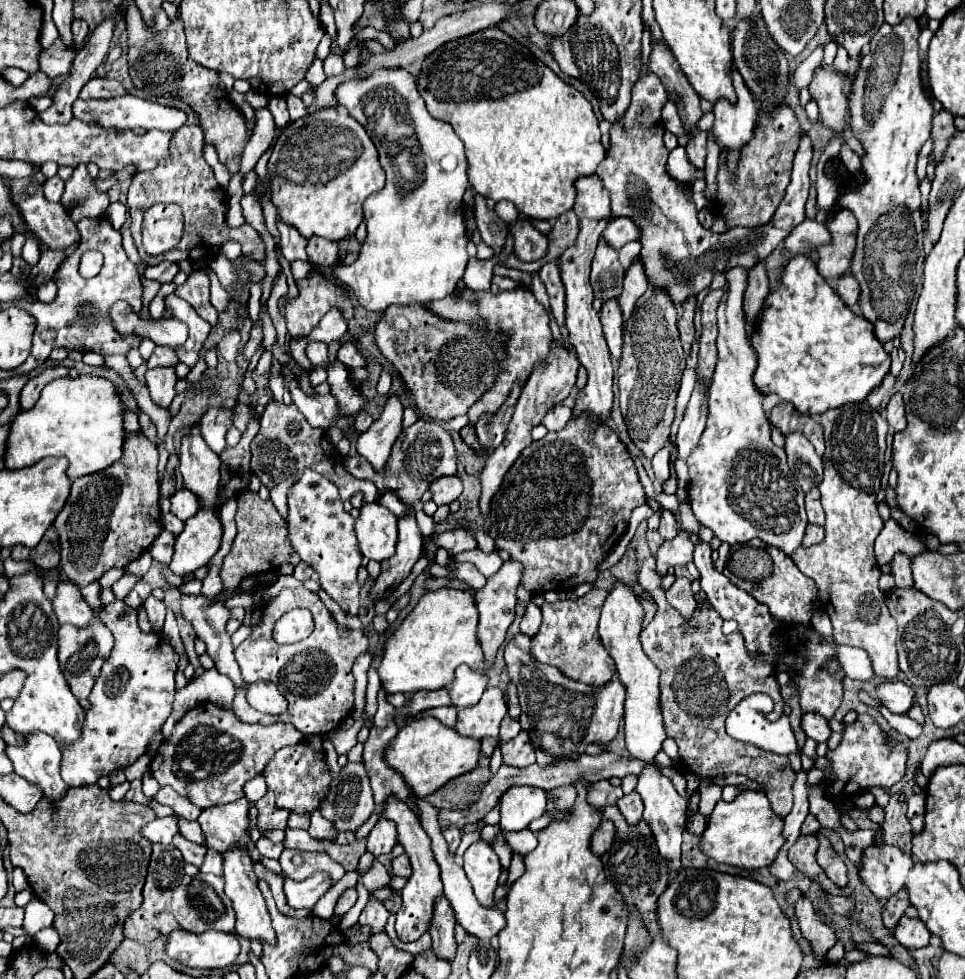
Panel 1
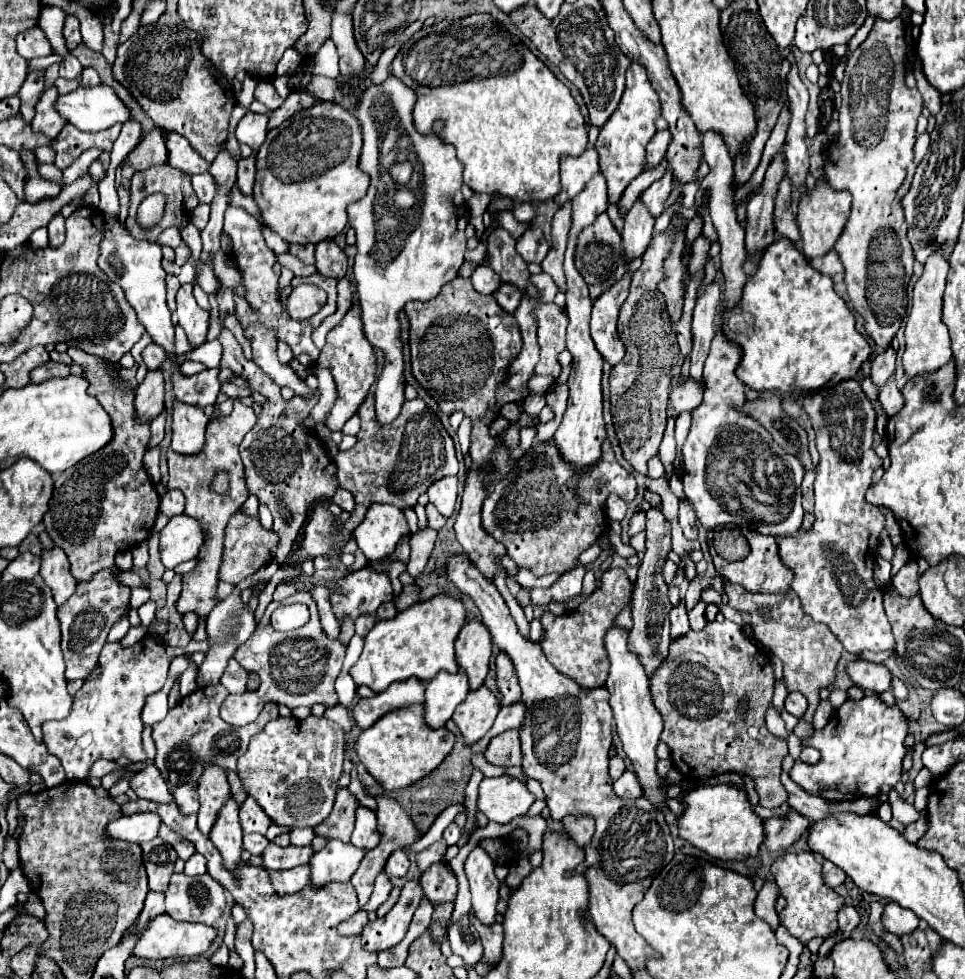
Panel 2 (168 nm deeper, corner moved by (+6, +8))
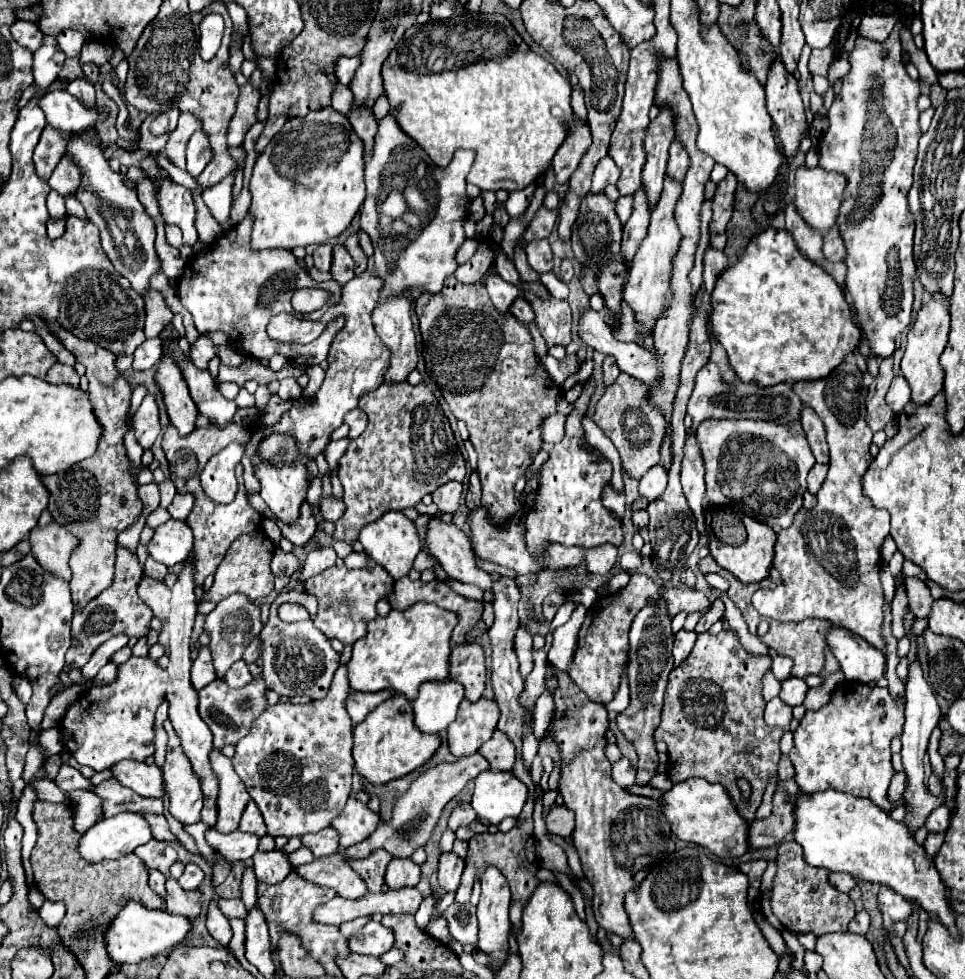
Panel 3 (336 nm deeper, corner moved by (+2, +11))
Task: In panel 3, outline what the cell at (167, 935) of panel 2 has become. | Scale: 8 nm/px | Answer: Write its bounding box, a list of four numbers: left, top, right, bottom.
[104,901,190,963]

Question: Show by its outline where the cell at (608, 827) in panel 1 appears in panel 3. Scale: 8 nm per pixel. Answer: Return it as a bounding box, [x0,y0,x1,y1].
[546,807,574,839]

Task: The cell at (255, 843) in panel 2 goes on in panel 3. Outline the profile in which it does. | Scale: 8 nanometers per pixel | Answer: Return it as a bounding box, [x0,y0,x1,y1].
[206,827,260,863]

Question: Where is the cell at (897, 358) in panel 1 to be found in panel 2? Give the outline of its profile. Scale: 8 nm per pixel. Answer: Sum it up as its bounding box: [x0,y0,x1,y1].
[870,346,896,388]

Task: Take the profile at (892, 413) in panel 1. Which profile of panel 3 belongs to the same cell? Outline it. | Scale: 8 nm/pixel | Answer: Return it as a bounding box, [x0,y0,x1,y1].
[886,377,910,413]

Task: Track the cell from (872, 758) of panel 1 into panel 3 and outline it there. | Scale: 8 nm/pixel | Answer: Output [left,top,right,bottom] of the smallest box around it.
[790,681,904,813]

